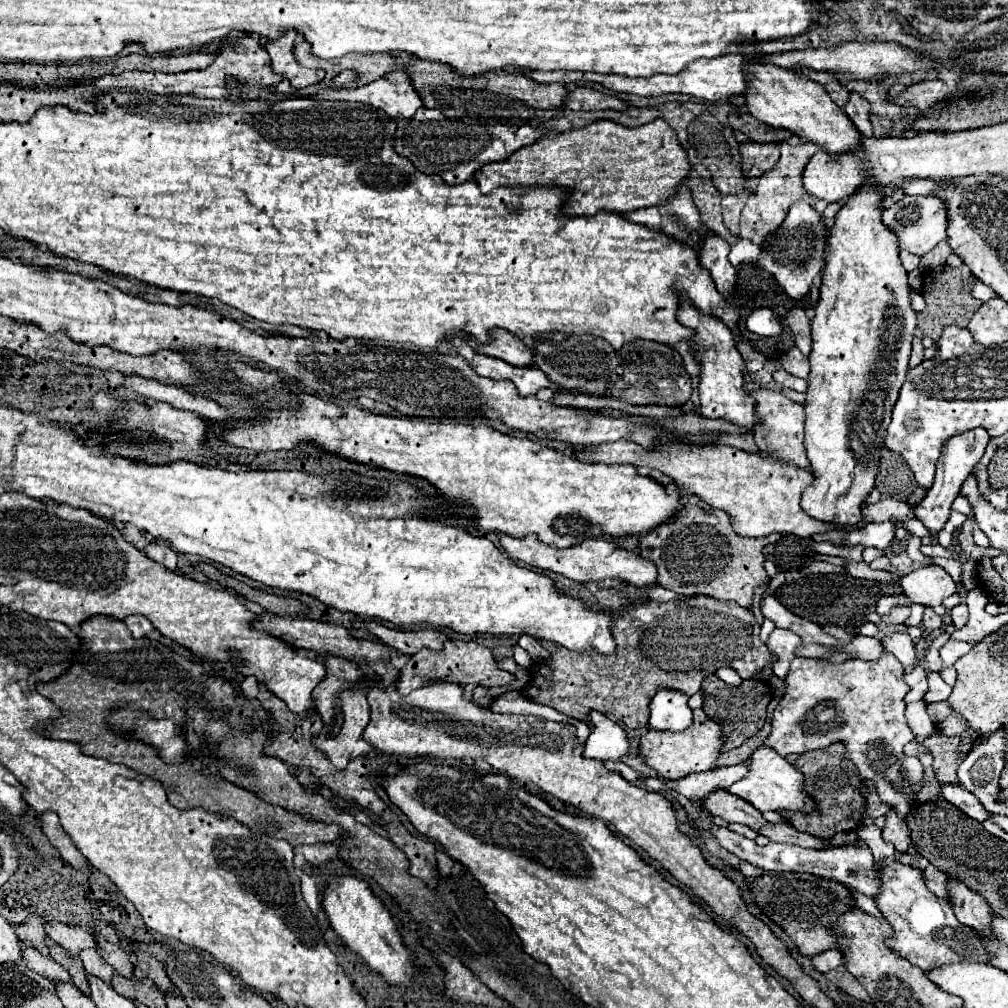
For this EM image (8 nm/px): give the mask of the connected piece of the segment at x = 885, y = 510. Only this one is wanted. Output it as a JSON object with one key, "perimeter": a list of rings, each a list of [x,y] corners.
{"perimeter":[[[882,498],[878,504],[866,504],[862,508],[862,522],[886,522],[886,520],[896,520],[898,528],[896,528],[896,538],[902,540],[908,536],[906,528],[902,526],[904,520],[908,520],[912,516],[914,508],[908,506],[906,502],[900,502],[896,498]]]}

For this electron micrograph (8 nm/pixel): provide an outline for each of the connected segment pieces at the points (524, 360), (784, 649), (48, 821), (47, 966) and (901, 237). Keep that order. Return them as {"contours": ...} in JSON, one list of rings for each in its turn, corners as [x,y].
{"contours":[[[[496,328],[496,332],[492,332],[492,340],[478,346],[474,352],[500,358],[512,366],[532,366],[532,350],[502,328]]],[[[774,628],[768,642],[766,642],[768,650],[774,656],[778,656],[778,664],[774,666],[774,676],[782,682],[788,674],[790,660],[794,658],[794,650],[798,648],[798,644],[800,644],[800,638],[796,634],[792,634],[790,630],[780,630],[780,628]]],[[[46,812],[46,814],[40,814],[40,822],[42,822],[42,832],[50,840],[50,844],[60,852],[60,856],[66,862],[70,862],[72,866],[76,866],[78,870],[88,870],[86,858],[78,852],[78,848],[74,848],[74,842],[70,840],[70,836],[60,826],[58,816],[52,812]]],[[[22,948],[22,958],[26,962],[26,966],[50,980],[70,980],[70,974],[52,958],[42,956],[38,950],[32,948]]],[[[905,195],[900,202],[892,204],[882,212],[882,220],[896,234],[900,250],[908,250],[916,256],[924,256],[938,242],[946,240],[946,224],[948,224],[946,208],[934,195]]]]}

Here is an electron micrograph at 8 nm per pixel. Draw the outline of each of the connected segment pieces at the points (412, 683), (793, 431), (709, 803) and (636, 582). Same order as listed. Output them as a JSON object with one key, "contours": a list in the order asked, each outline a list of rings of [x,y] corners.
{"contours":[[[[448,640],[440,652],[432,652],[432,650],[424,648],[416,656],[412,656],[398,674],[396,690],[402,696],[406,696],[412,690],[416,690],[432,680],[448,680],[448,682],[456,682],[456,684],[478,684],[484,688],[492,688],[492,686],[506,686],[506,684],[514,682],[514,676],[510,672],[502,672],[500,668],[496,668],[494,656],[486,646],[476,644],[476,642]]],[[[766,388],[752,390],[750,396],[756,400],[756,412],[762,418],[762,424],[756,426],[756,430],[754,430],[754,440],[756,440],[756,446],[760,448],[760,452],[770,454],[778,460],[792,462],[798,468],[808,468],[810,462],[806,458],[806,450],[802,444],[802,422],[804,422],[802,404],[796,404],[796,402],[788,400],[784,394],[776,392],[776,390],[766,390]]],[[[726,790],[710,792],[708,796],[698,798],[698,802],[706,812],[710,812],[712,816],[720,816],[726,822],[740,822],[754,830],[758,830],[760,826],[766,824],[762,814],[752,804],[748,804],[746,800],[734,796]]],[[[498,534],[498,538],[500,538],[500,544],[510,558],[516,558],[516,560],[532,566],[532,568],[538,568],[538,570],[562,574],[574,582],[618,578],[618,580],[624,580],[636,588],[648,588],[648,586],[654,586],[654,582],[656,582],[658,572],[656,572],[656,566],[652,562],[644,560],[638,552],[626,552],[626,550],[618,548],[614,542],[604,540],[604,538],[584,540],[572,548],[564,548],[564,550],[552,548],[548,544],[540,544],[540,540],[536,540],[536,536],[514,538],[508,534]]]]}

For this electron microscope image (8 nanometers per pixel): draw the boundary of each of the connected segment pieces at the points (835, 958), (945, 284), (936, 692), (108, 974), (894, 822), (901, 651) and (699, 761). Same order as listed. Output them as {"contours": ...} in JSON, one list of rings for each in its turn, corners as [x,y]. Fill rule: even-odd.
{"contours":[[[[826,950],[826,952],[820,952],[816,954],[814,958],[810,958],[814,970],[818,972],[828,972],[832,968],[838,968],[842,964],[842,956],[840,956],[840,950]]],[[[962,264],[960,268],[950,268],[950,266],[926,268],[922,272],[922,284],[924,284],[922,296],[926,300],[926,308],[918,314],[918,324],[916,324],[916,332],[914,332],[918,338],[930,336],[936,342],[942,334],[942,328],[948,324],[956,324],[956,326],[966,328],[972,314],[980,308],[980,302],[974,300],[974,296],[970,294],[970,288],[974,284],[974,276],[966,264]]],[[[928,672],[928,692],[924,694],[926,702],[942,702],[948,700],[952,688],[938,676],[938,672]]],[[[86,948],[86,950],[82,950],[82,952],[80,952],[80,960],[84,962],[84,968],[86,968],[88,974],[94,974],[94,976],[98,976],[98,978],[104,980],[104,982],[110,982],[110,980],[112,980],[114,968],[104,962],[104,958],[100,956],[100,952],[98,952],[96,948]]],[[[890,810],[886,816],[886,826],[882,830],[882,838],[886,842],[892,842],[898,852],[908,852],[908,848],[910,848],[910,830],[908,830],[904,818],[900,818],[894,810]]],[[[888,632],[886,636],[880,638],[880,642],[884,642],[888,652],[894,654],[904,666],[908,666],[908,664],[918,666],[920,664],[918,658],[916,658],[916,648],[914,648],[908,634],[904,634],[904,632]]],[[[698,708],[694,712],[692,728],[688,728],[684,732],[656,732],[650,728],[640,738],[640,756],[652,770],[658,772],[658,776],[662,776],[666,780],[676,780],[676,778],[684,778],[692,772],[712,770],[714,762],[720,754],[720,746],[722,746],[722,728],[716,722],[708,720],[704,710]]]]}

